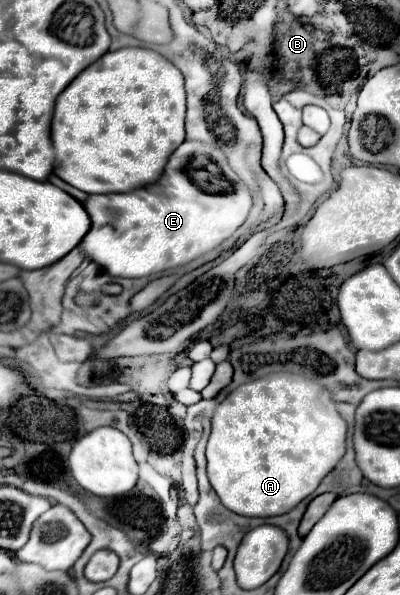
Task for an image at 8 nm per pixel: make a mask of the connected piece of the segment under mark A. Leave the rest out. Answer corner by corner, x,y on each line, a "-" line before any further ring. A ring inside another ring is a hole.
272,372
266,374
262,378
250,380
246,384
240,384
238,388
234,388
226,400
216,408
214,416
212,416
212,432
208,438
208,446
206,446
206,458
208,458
208,478
212,488
216,490
216,494
220,496
220,500
224,502
224,506
236,514
242,516
278,516
278,514
286,514
292,508
296,508
296,504
300,504
306,496
310,496
318,484
324,480
326,474
330,474
334,470
334,466
342,460
344,452
346,452
346,432
348,432
348,424
346,420
340,416
340,412
336,410
336,400
330,396
330,392
316,380
304,376
304,374
296,374
296,372

